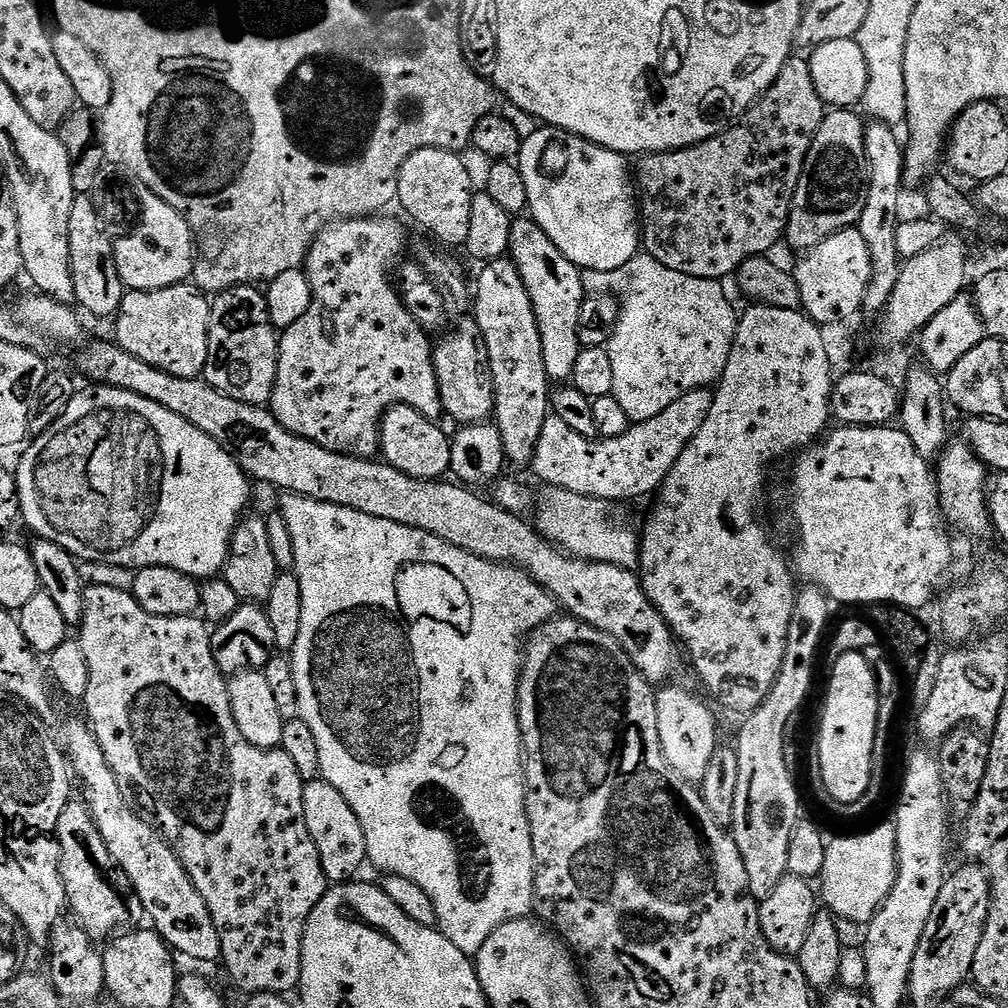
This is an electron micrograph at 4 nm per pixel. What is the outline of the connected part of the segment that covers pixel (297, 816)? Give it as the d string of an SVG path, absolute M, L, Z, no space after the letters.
M88 586L84 589L78 631L82 654L86 654L86 670L90 670L90 682L86 685L86 694L82 701L84 712L88 715L87 723L96 736L98 746L102 746L102 754L106 756L114 778L118 778L118 786L124 797L137 812L155 825L182 862L198 894L202 894L202 902L206 902L206 910L210 910L210 918L214 918L214 926L220 935L220 957L222 964L228 967L229 978L244 994L295 993L300 986L306 922L314 906L322 902L330 887L322 870L322 862L318 858L318 850L314 846L314 838L310 838L310 830L306 830L306 818L302 814L302 790L306 782L298 774L298 766L294 766L290 754L286 754L283 748L259 748L242 738L242 730L238 730L238 722L234 722L234 714L230 710L228 680L212 656L209 625L199 615L162 618L158 614L146 614L146 610L138 606L131 592L110 590L110 586Z

